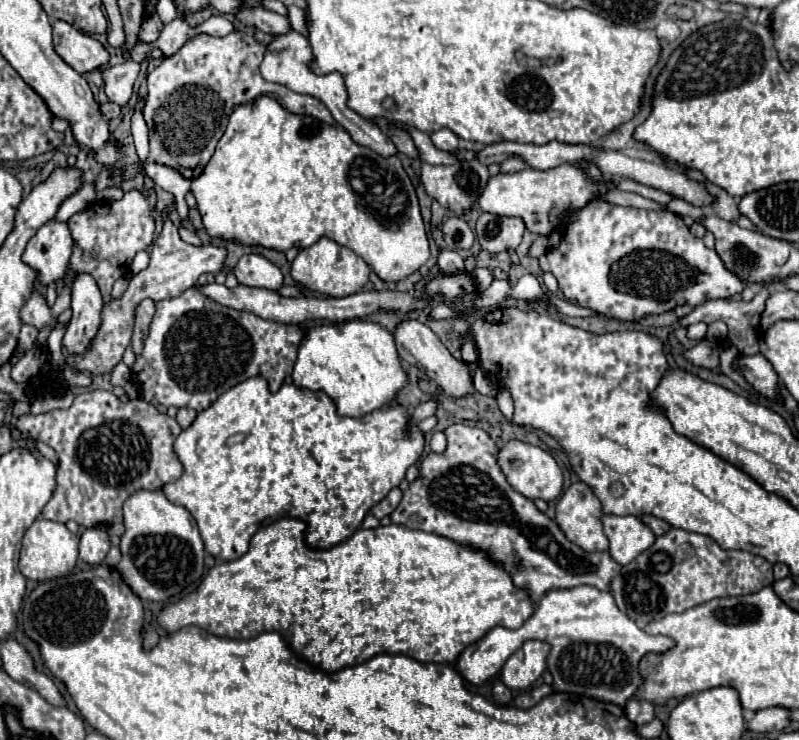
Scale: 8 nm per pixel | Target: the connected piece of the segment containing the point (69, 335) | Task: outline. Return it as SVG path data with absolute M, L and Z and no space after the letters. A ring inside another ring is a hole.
M77 274L73 282L73 318L63 336L63 348L71 356L83 354L91 348L95 332L99 330L99 312L103 312L103 300L95 280L89 274Z

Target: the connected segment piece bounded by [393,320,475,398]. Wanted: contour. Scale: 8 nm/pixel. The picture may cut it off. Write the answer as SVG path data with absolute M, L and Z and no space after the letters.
M401 320L397 324L397 328L393 330L393 336L395 336L395 344L397 344L397 352L399 352L401 360L423 370L429 378L433 378L445 390L445 394L449 394L453 398L461 398L461 396L475 392L467 366L461 360L455 360L449 354L449 350L443 346L443 342L425 324L421 324L419 320Z

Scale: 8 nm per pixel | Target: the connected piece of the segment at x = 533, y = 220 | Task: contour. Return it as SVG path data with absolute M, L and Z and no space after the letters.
M561 164L547 172L525 168L515 174L491 176L483 194L477 200L477 208L481 212L489 212L489 214L497 214L497 216L521 216L527 224L527 230L547 236L547 218L549 216L551 216L551 222L555 224L555 220L561 216L561 210L565 212L565 208L567 210L583 208L591 200L593 192L597 192L597 190L605 192L607 182L599 182L599 184L589 182L587 174L573 164Z

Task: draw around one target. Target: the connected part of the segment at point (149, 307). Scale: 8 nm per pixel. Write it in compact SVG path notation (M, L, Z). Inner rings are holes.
M143 300L135 308L135 328L133 328L133 350L135 350L135 354L141 352L143 340L145 340L147 330L149 330L149 322L153 318L153 312L155 312L153 300Z

